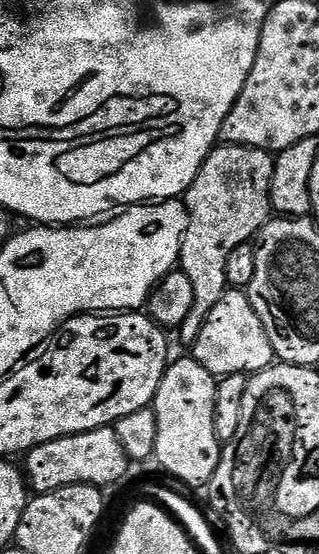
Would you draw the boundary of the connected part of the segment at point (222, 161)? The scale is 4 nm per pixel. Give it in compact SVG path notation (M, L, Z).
M218 144L209 152L199 175L195 175L191 187L183 194L189 226L181 244L179 269L191 281L194 291L194 305L179 328L185 347L197 342L203 323L207 323L207 315L211 315L211 307L223 299L229 288L227 259L231 251L250 244L271 220L269 196L274 160L274 154L262 149Z

